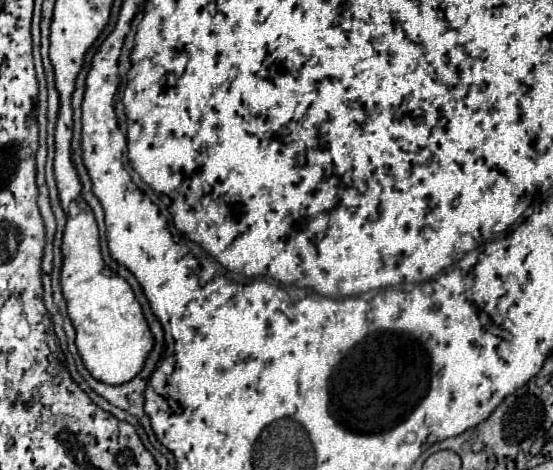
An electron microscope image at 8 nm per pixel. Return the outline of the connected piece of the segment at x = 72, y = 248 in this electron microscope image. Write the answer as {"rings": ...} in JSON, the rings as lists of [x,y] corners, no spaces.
{"rings":[[[77,201],[77,205],[81,211],[75,217],[67,217],[63,229],[63,267],[59,281],[69,319],[75,327],[75,345],[83,365],[97,381],[121,385],[141,371],[141,365],[153,347],[153,335],[139,301],[135,299],[133,305],[129,305],[129,297],[121,297],[121,277],[113,271],[109,273],[101,259],[99,231],[91,207],[83,201]]]}

